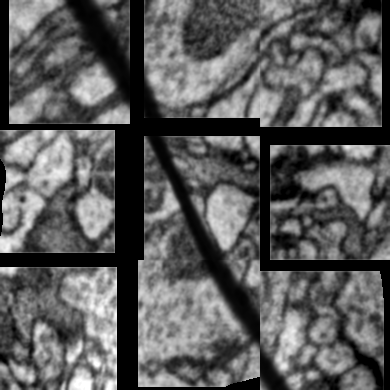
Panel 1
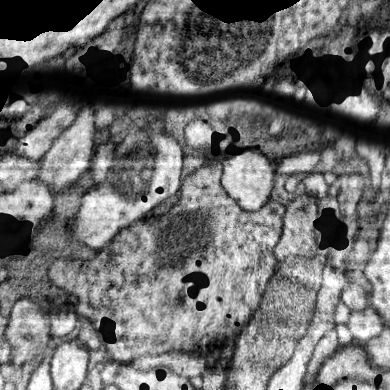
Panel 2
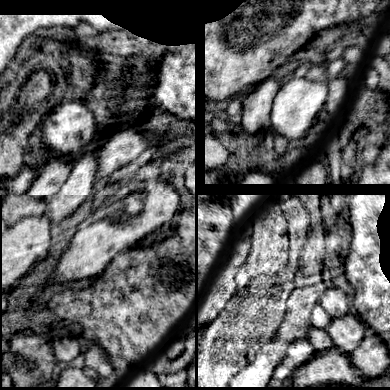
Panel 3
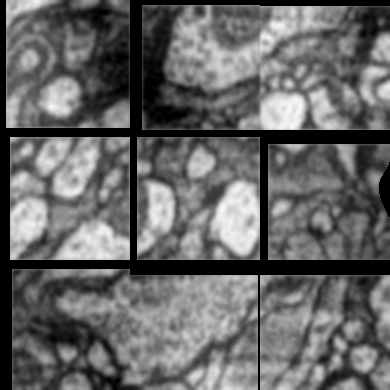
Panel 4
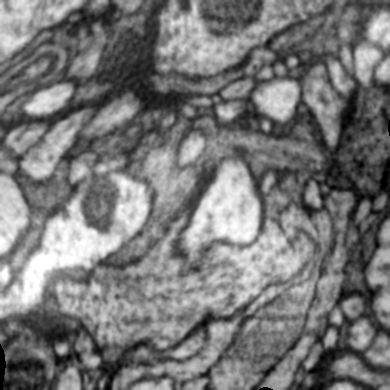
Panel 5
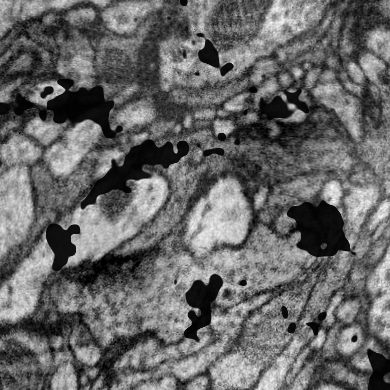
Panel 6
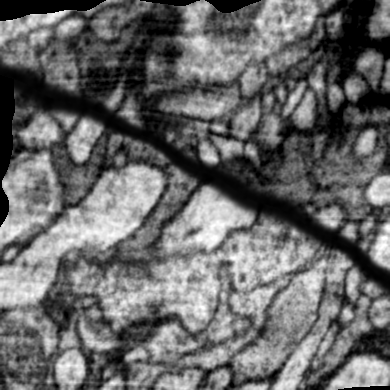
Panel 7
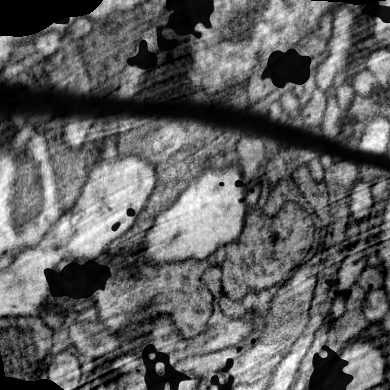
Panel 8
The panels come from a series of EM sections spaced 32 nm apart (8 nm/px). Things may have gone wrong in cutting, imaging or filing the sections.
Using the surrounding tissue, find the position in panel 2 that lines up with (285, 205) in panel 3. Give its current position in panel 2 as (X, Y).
(321, 202)

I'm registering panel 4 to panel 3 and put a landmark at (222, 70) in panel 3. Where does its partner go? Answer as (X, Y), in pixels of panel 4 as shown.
(212, 69)

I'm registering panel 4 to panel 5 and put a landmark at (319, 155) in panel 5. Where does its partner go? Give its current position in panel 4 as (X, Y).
(334, 176)

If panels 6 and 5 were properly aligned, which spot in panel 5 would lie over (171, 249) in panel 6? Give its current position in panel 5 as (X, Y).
(153, 267)

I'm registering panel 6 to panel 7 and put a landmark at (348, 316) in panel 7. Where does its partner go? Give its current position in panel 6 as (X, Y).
(321, 341)

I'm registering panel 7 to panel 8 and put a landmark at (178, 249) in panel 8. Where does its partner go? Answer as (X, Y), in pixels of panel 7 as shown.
(185, 250)

